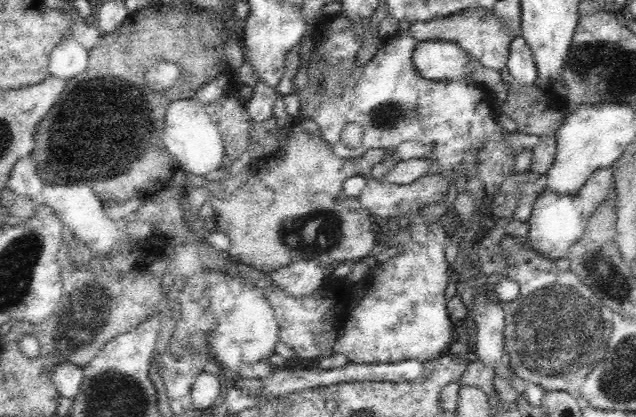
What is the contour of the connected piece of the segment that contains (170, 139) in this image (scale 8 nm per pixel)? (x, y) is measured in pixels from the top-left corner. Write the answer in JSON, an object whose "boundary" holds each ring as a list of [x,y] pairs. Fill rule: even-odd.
{"boundary":[[[178,99],[174,101],[165,113],[163,125],[163,143],[166,150],[181,168],[197,176],[203,176],[221,168],[225,157],[225,147],[222,136],[206,111],[206,105],[197,103],[197,100]]]}

